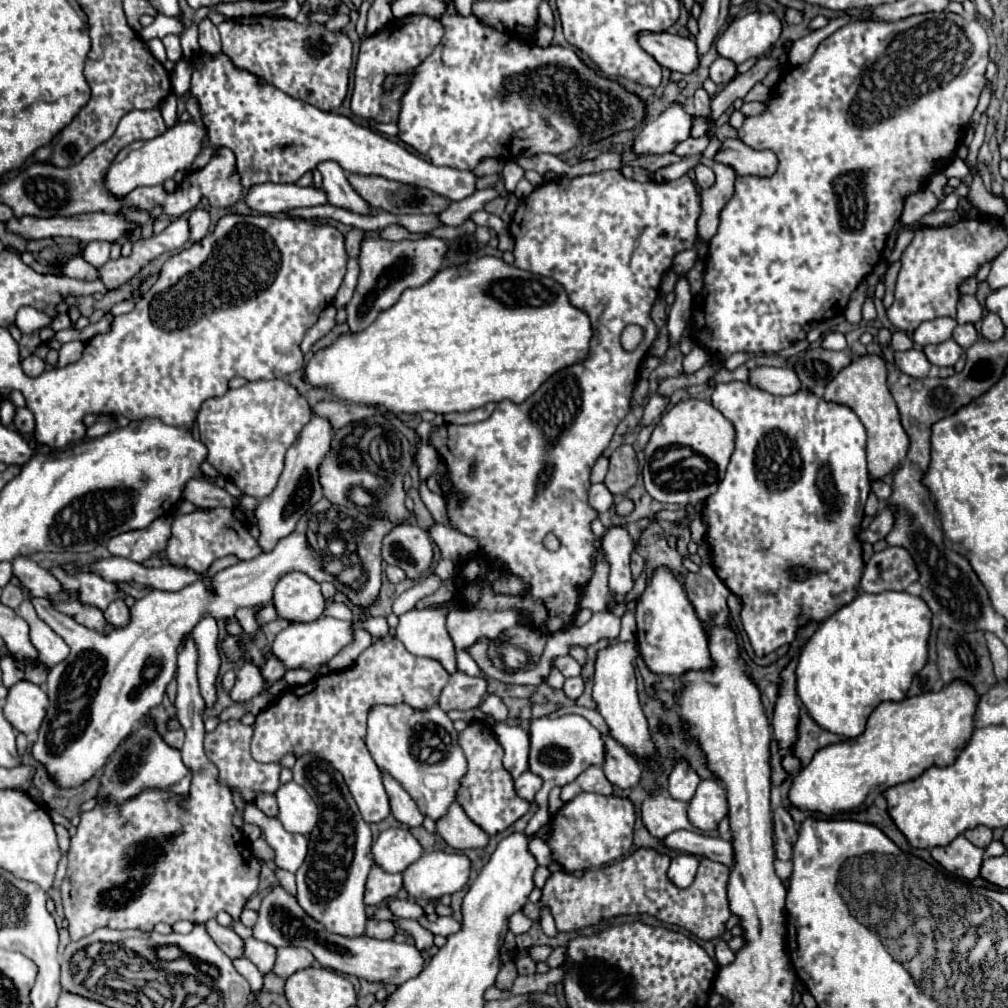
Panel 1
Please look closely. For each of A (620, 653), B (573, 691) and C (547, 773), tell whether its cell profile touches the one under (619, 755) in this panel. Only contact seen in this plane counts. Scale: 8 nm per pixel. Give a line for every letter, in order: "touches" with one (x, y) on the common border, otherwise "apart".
A: touches (623, 746)
B: apart
C: touches (605, 750)

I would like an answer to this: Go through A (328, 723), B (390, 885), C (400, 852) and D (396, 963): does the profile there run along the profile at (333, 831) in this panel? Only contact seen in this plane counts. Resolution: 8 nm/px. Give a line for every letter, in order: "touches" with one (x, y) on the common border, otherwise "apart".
A: touches (344, 781)
B: touches (365, 885)
C: touches (372, 852)
D: touches (321, 923)

